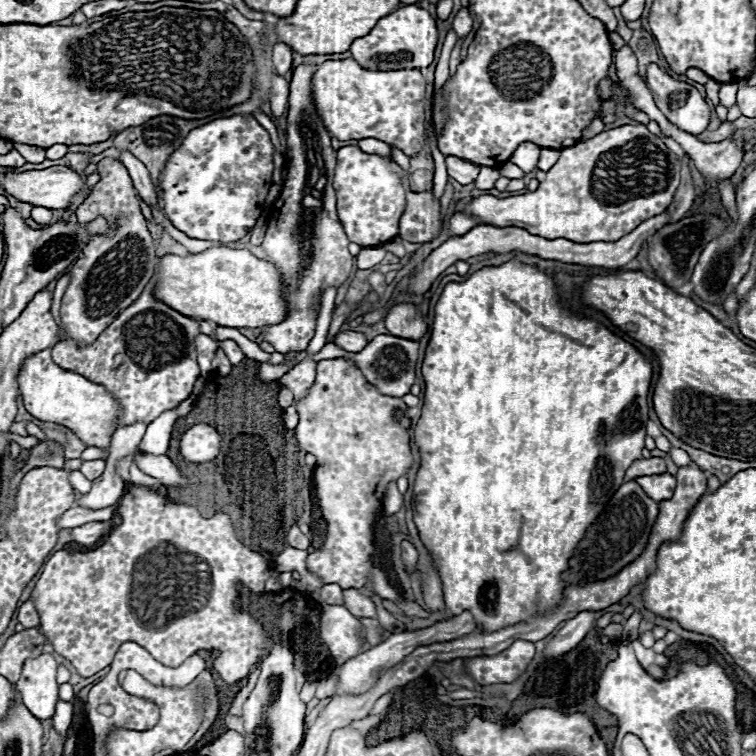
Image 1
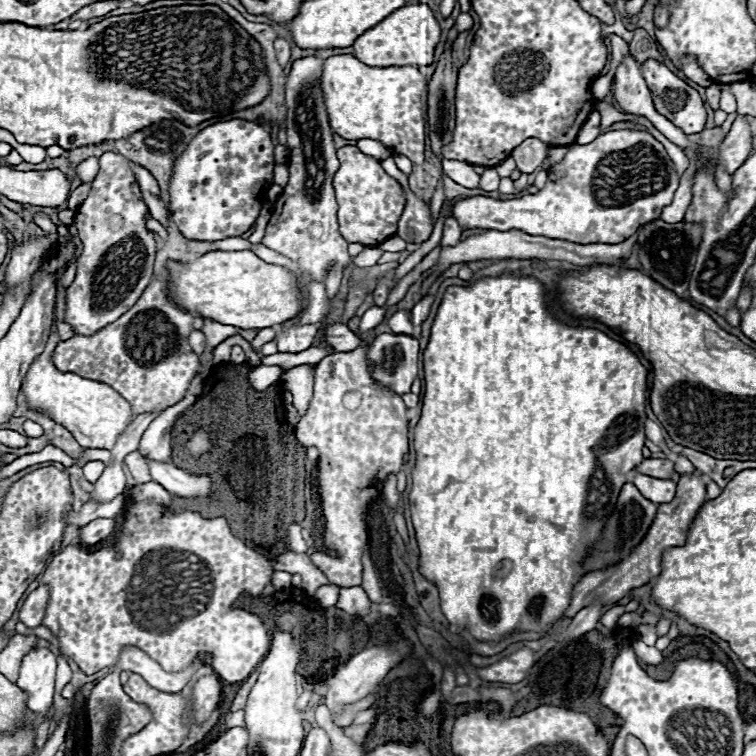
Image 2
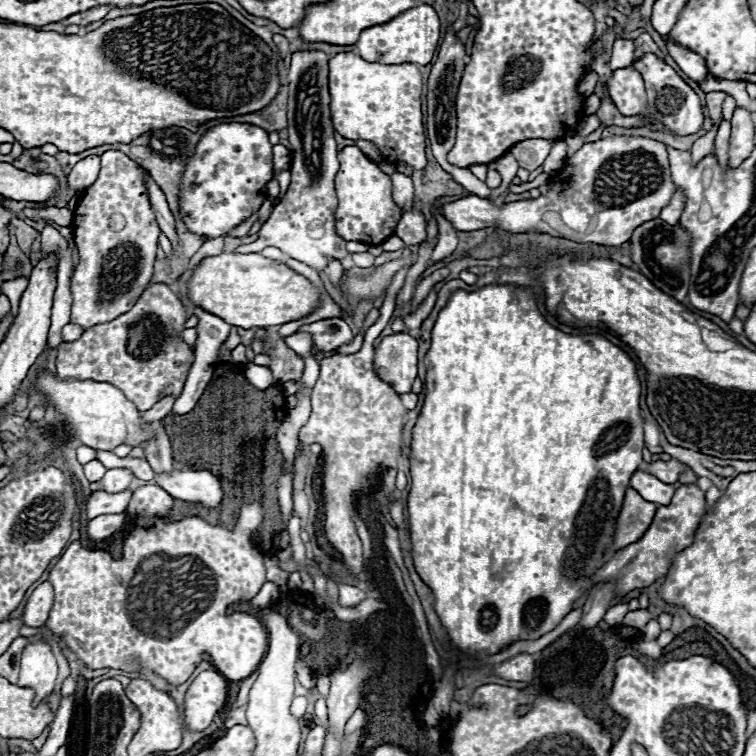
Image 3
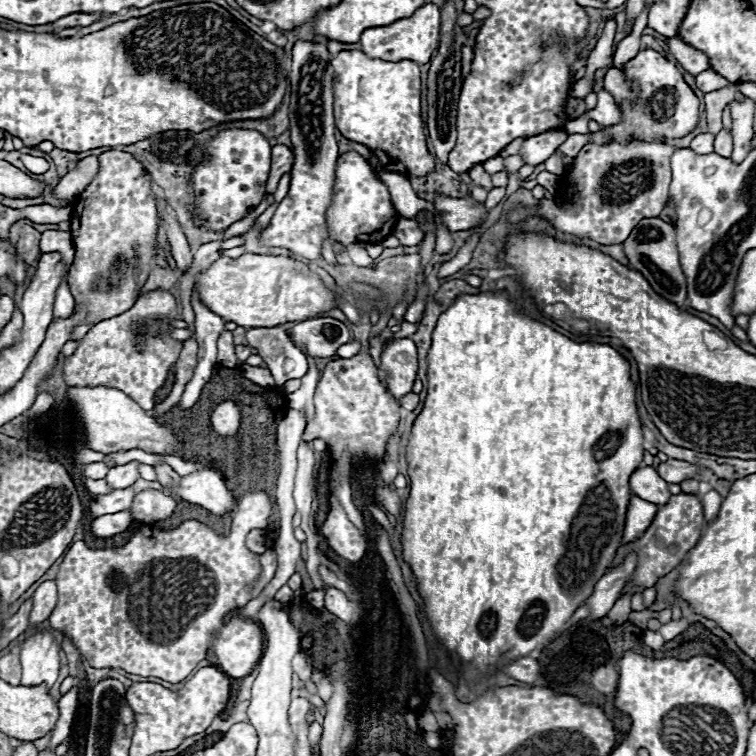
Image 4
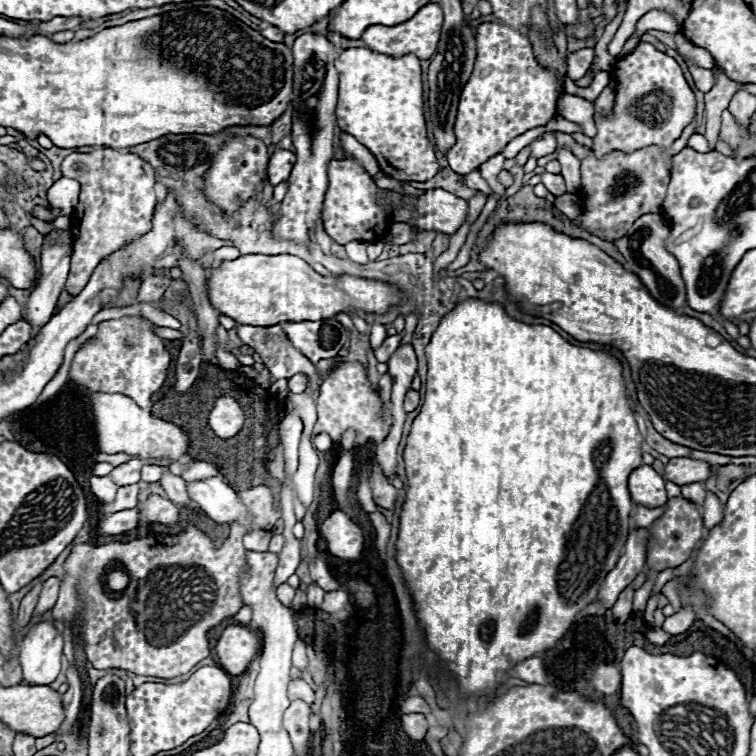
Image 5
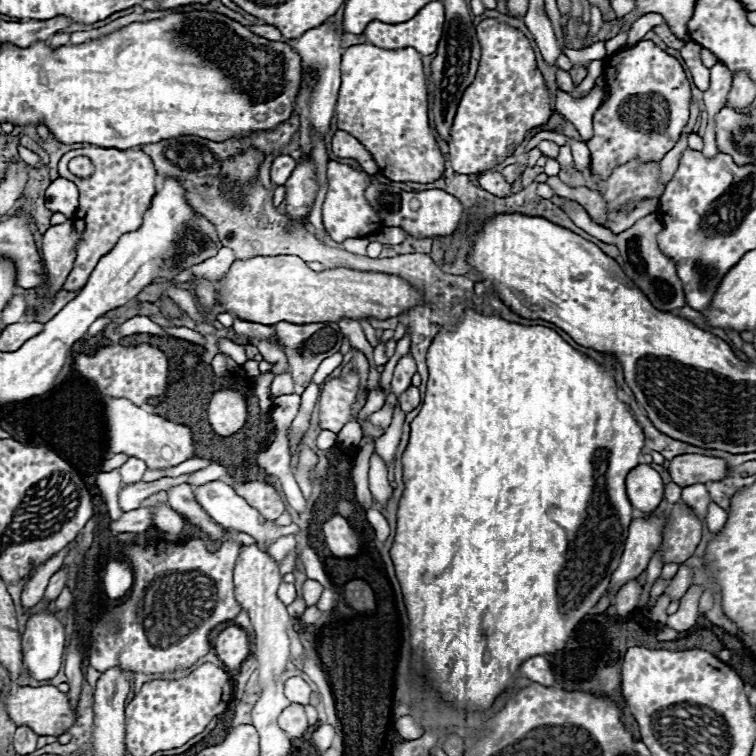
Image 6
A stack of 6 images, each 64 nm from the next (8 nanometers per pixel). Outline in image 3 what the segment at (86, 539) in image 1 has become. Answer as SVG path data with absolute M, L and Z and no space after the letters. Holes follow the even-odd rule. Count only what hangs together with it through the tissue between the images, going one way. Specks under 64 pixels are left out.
M126 512L116 516L98 516L88 522L86 534L90 540L104 540L110 538L114 532L118 532L126 524Z

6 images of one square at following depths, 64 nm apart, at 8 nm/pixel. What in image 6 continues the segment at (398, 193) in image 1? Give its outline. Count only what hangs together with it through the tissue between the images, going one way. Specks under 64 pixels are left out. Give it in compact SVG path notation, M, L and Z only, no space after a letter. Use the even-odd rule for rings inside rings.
M330 160L328 168L326 168L326 176L328 176L328 192L326 192L324 206L322 206L322 220L324 220L326 232L330 234L332 240L344 242L348 238L366 238L384 228L380 216L364 198L364 192L370 186L368 174L364 174L362 170L358 170L350 164Z

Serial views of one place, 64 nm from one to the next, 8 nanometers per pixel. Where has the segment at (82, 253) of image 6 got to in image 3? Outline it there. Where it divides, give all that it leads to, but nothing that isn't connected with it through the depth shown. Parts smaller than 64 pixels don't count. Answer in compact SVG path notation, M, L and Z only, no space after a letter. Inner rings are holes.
M108 150L100 158L100 174L96 182L84 190L72 222L80 262L70 284L70 322L78 324L82 330L114 320L136 304L144 288L150 284L160 234L146 196L144 170L118 150Z

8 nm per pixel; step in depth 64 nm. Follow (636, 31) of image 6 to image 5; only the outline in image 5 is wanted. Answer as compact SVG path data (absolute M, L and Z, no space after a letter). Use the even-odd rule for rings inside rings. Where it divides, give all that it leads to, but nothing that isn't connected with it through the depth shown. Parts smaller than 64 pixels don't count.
M654 8L638 20L636 30L638 30L638 34L644 34L646 30L660 30L660 32L666 32L666 34L678 34L680 24L670 12Z

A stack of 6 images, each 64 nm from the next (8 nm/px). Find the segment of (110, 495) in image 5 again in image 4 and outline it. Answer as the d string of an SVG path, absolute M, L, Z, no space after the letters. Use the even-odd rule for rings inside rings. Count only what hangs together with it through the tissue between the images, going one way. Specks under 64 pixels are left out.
M88 478L86 488L88 488L90 494L108 494L108 492L112 492L112 488L108 488L106 480L90 480Z

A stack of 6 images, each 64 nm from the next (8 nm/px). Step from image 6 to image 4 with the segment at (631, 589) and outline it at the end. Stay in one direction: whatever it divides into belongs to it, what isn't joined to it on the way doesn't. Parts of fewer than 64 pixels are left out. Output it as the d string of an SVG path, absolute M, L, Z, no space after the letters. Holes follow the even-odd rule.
M624 594L624 596L614 604L614 608L608 612L608 618L610 618L614 624L624 624L630 612L632 612L632 610L630 610L630 596Z

